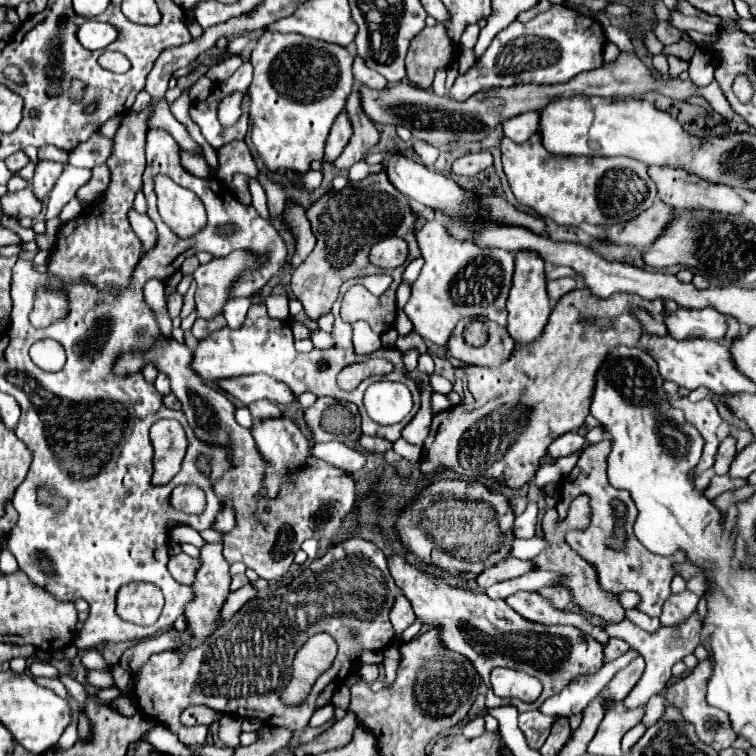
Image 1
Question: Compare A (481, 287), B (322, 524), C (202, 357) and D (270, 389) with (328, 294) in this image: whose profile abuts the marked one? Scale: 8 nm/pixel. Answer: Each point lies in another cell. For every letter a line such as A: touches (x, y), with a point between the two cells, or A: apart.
A: touches (417, 241)
B: apart
C: touches (360, 276)
D: apart

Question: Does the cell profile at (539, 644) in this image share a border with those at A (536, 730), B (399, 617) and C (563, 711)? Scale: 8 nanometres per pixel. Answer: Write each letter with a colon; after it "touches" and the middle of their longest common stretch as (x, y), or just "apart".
A: touches (528, 710)
B: touches (410, 603)
C: touches (568, 684)

